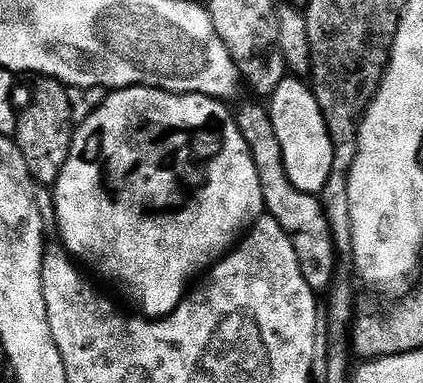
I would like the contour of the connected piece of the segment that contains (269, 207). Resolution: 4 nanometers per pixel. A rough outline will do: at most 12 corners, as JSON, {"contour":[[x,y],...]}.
{"contour":[[264,105],[235,117],[268,217],[314,292],[338,273],[320,197],[299,192]]}

